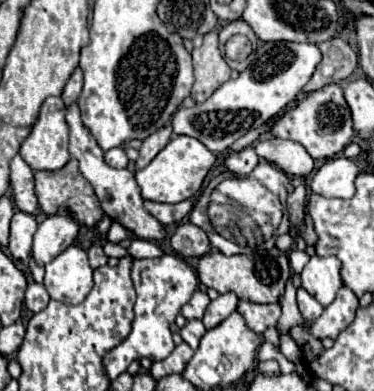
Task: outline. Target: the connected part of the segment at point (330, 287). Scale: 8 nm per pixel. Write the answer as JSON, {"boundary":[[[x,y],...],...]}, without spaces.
{"boundary":[[[312,256],[302,270],[302,288],[308,290],[322,306],[334,302],[338,288],[342,286],[340,278],[342,262],[336,256]]]}

